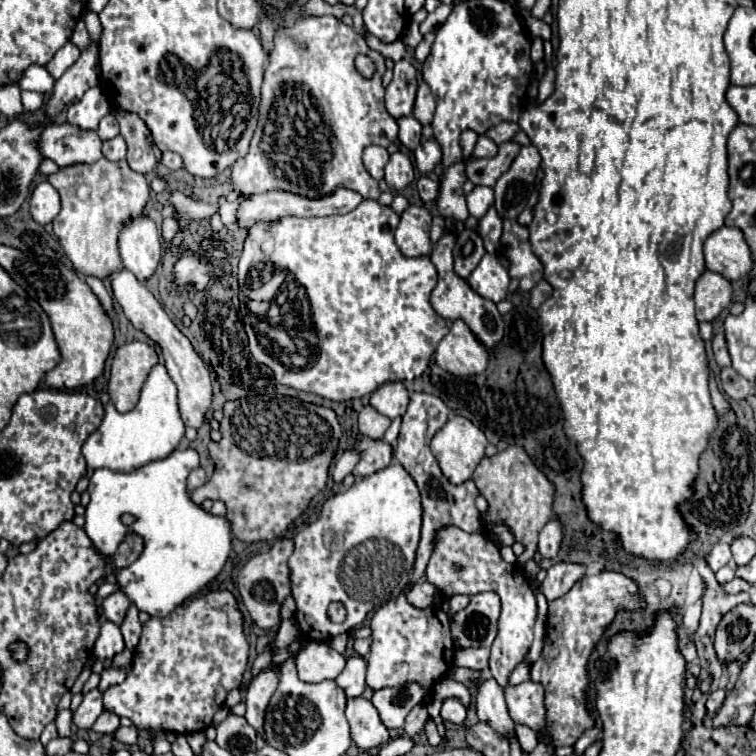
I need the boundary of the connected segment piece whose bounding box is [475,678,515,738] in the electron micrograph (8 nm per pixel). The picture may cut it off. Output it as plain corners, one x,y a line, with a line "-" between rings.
485,678
479,682
477,696
475,696
475,708
477,708
479,720
489,722
505,738
509,738
515,732
515,724
507,714
503,688
493,678

